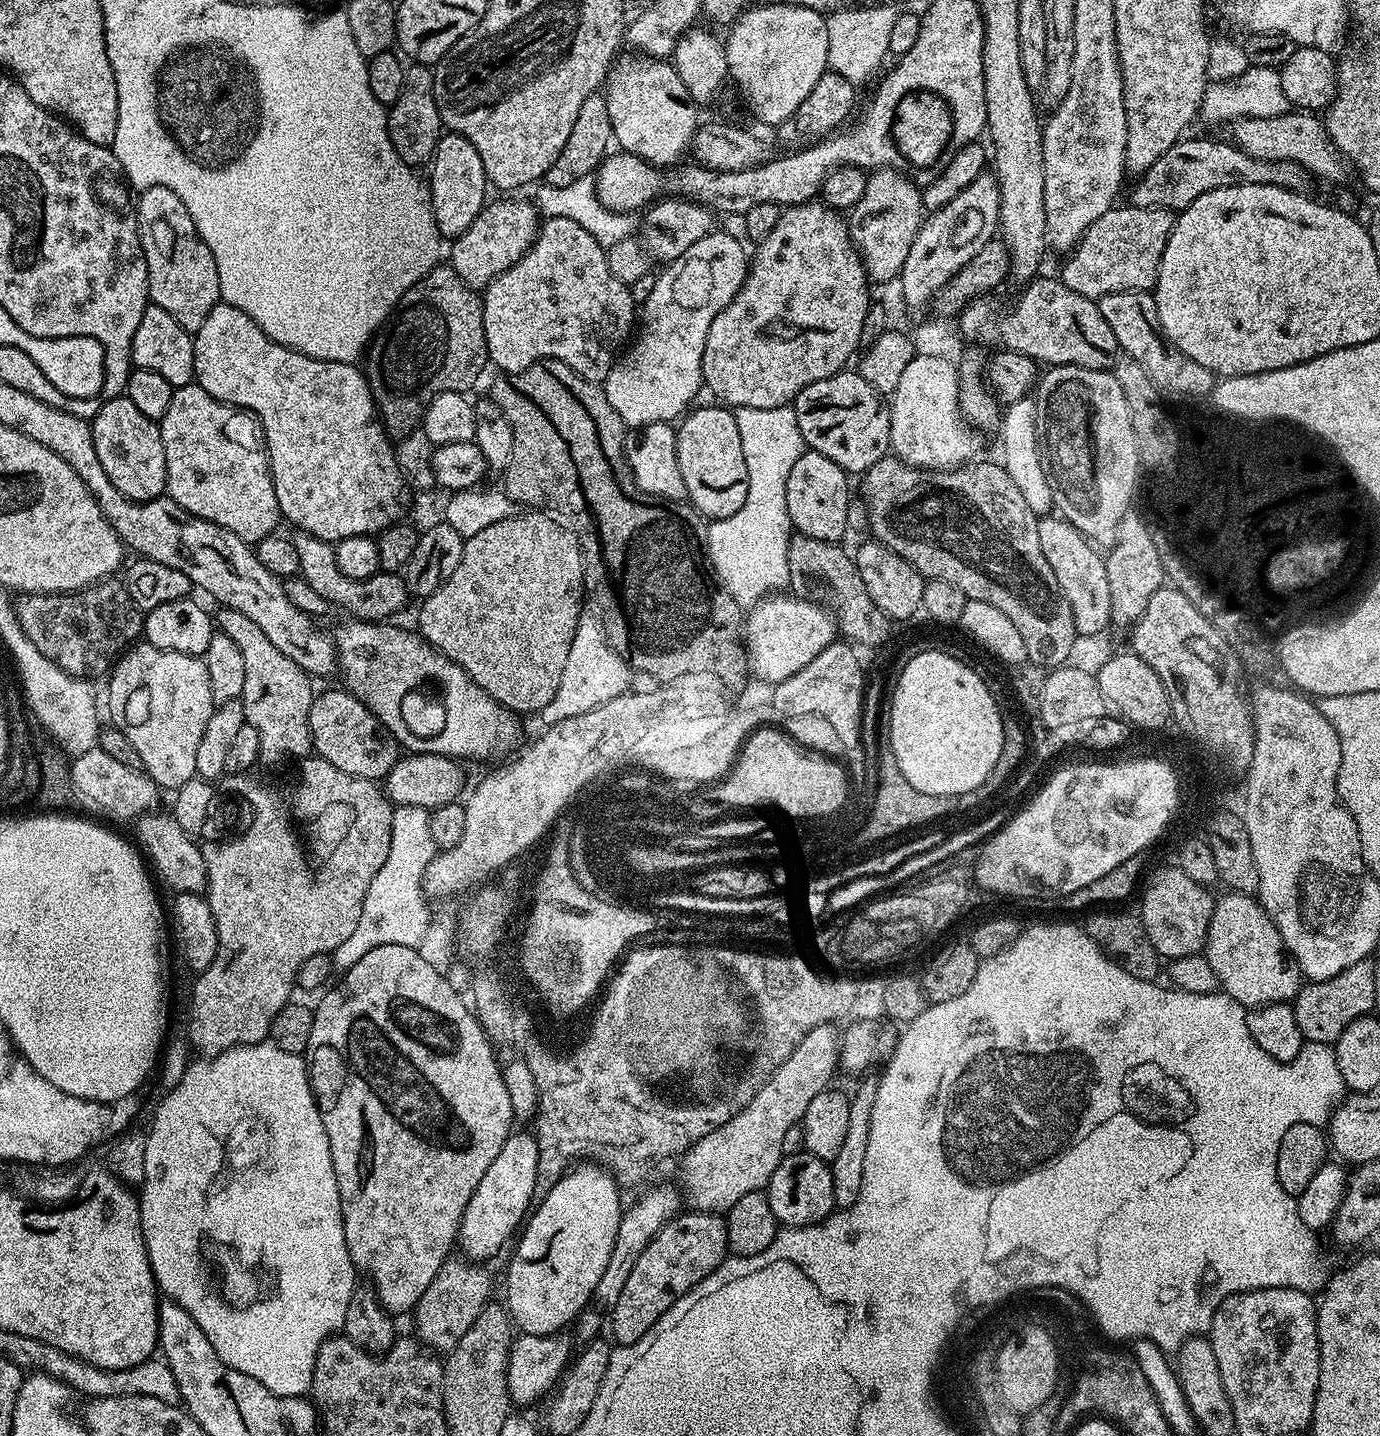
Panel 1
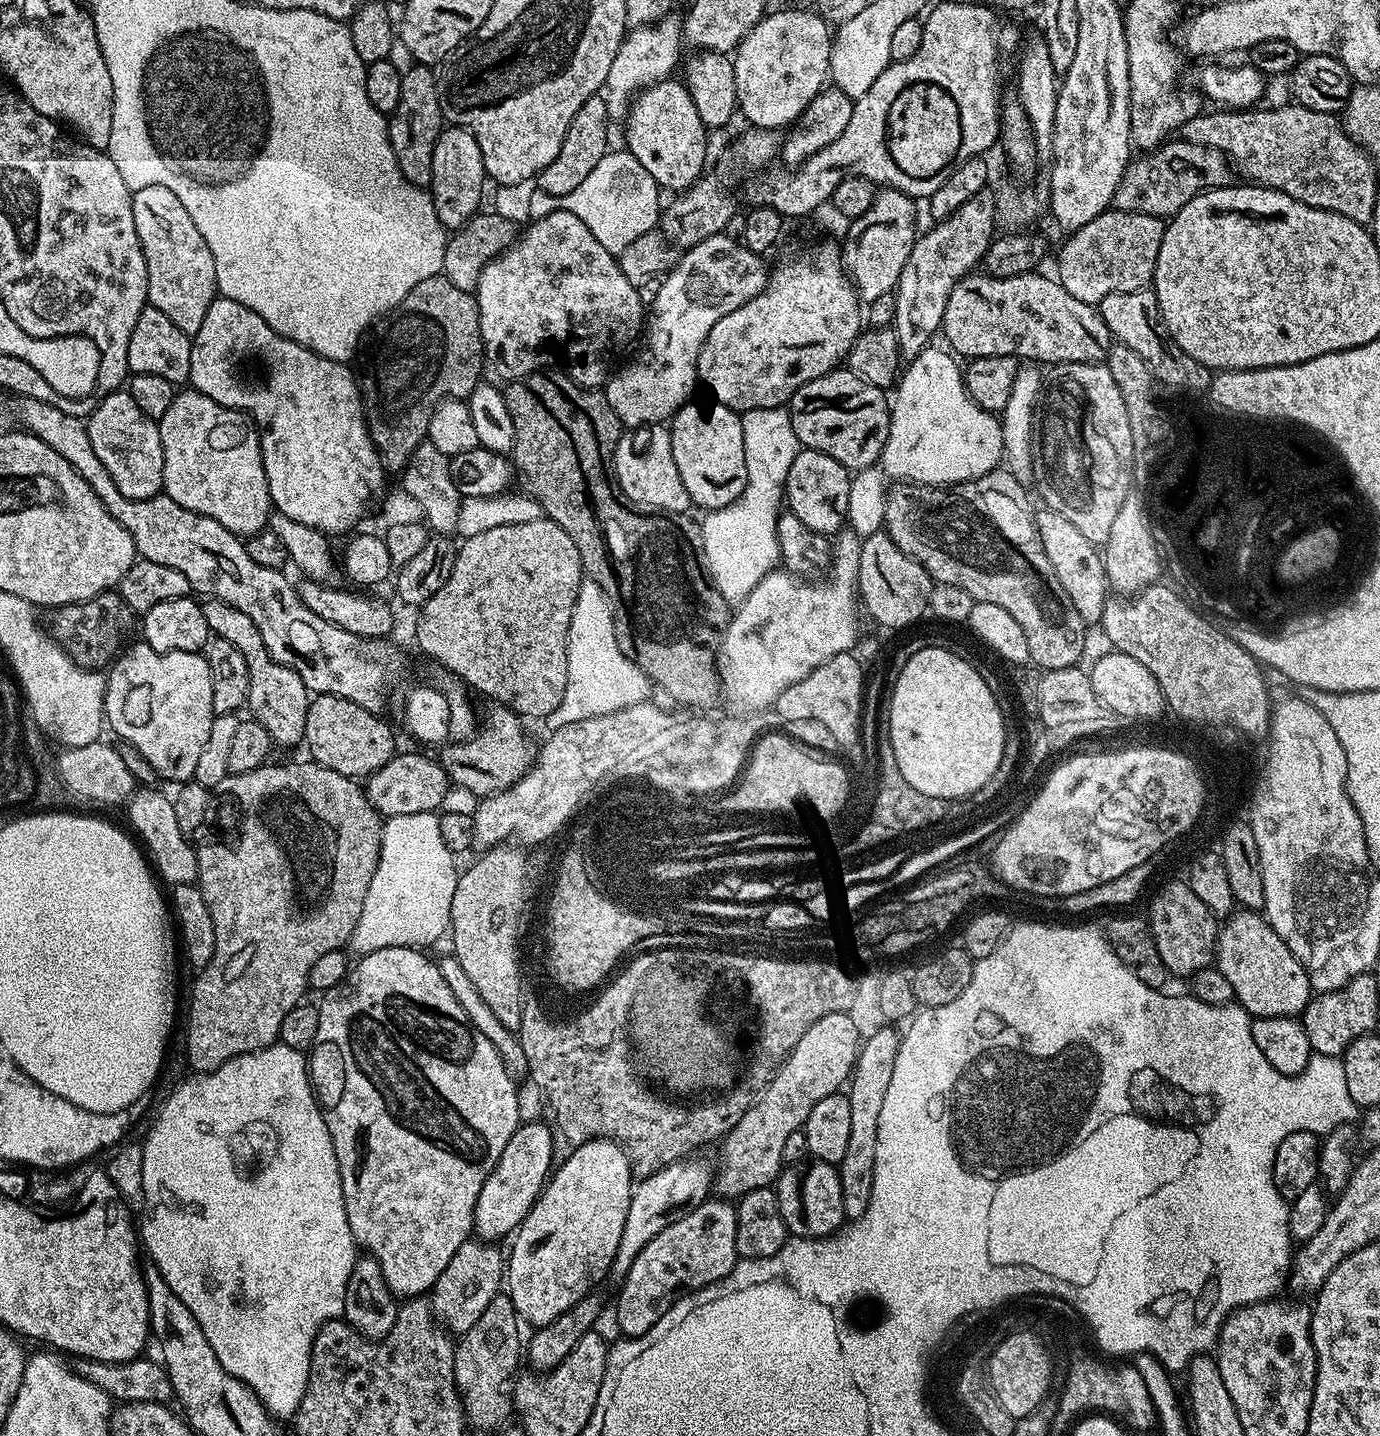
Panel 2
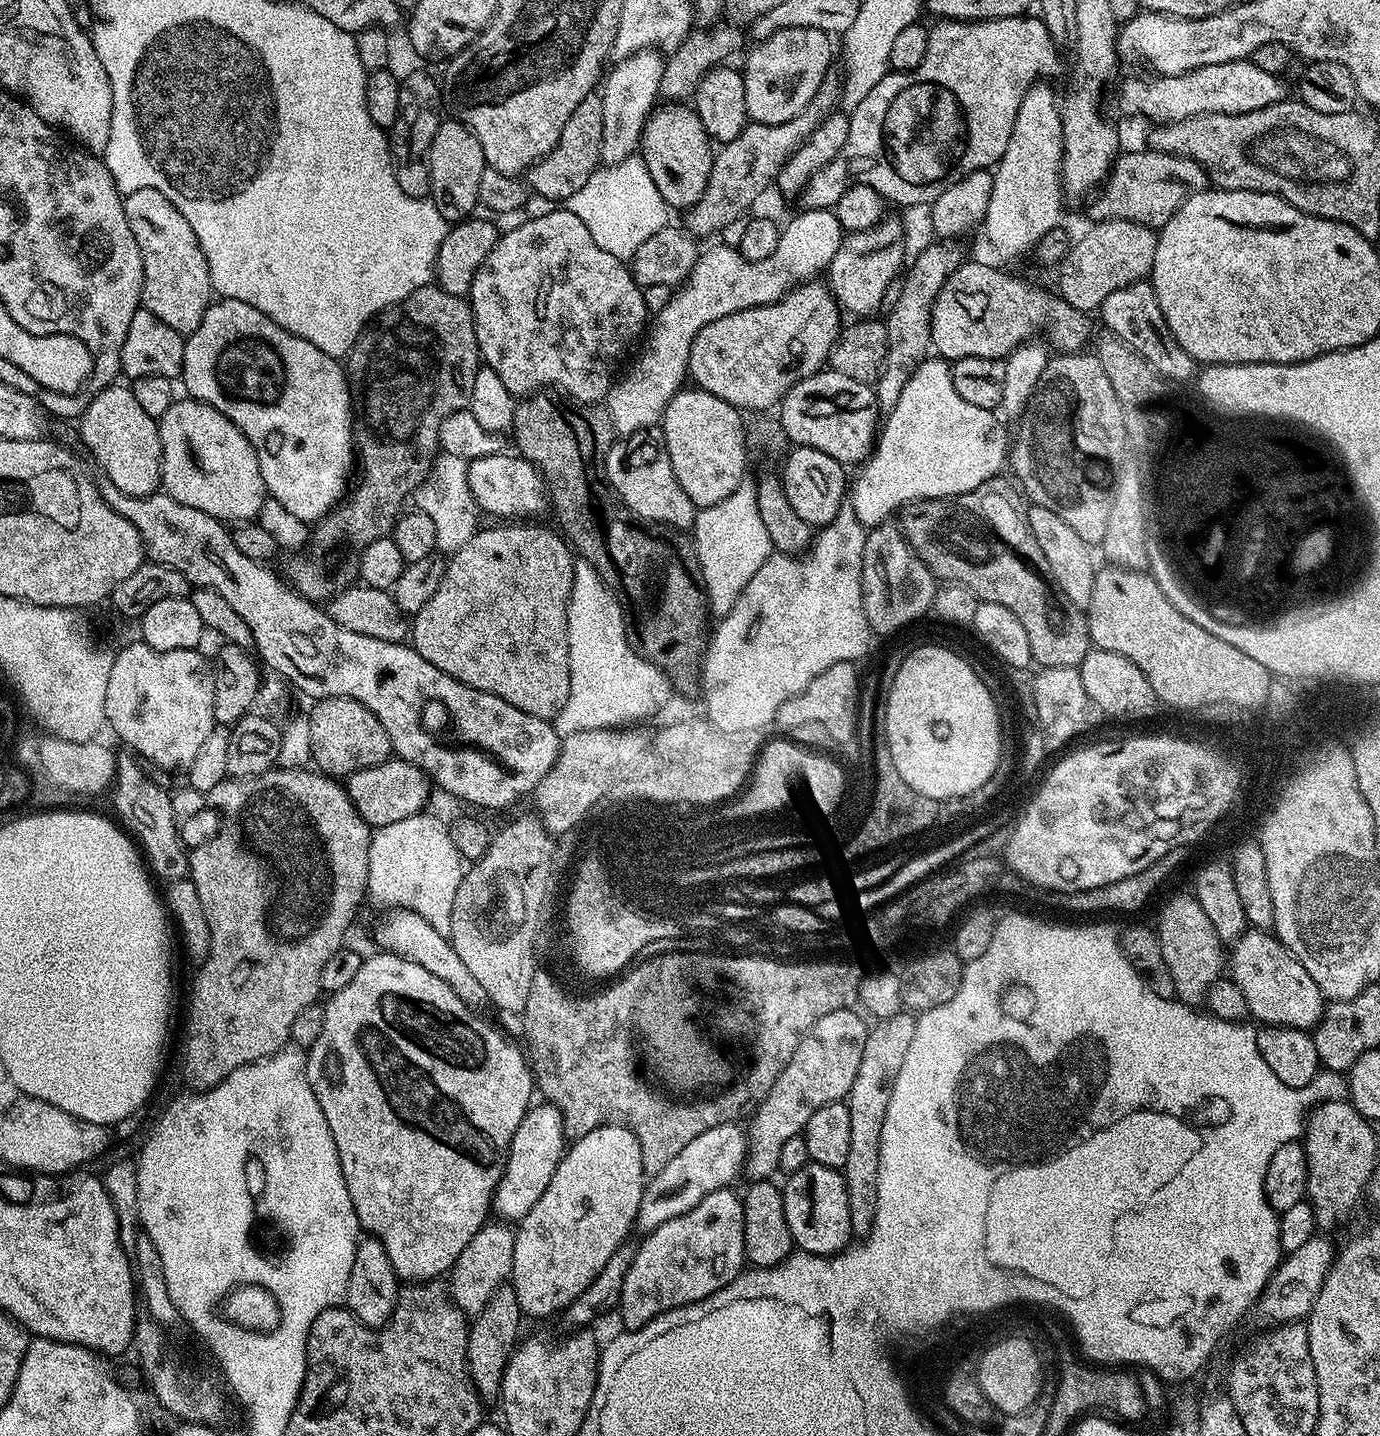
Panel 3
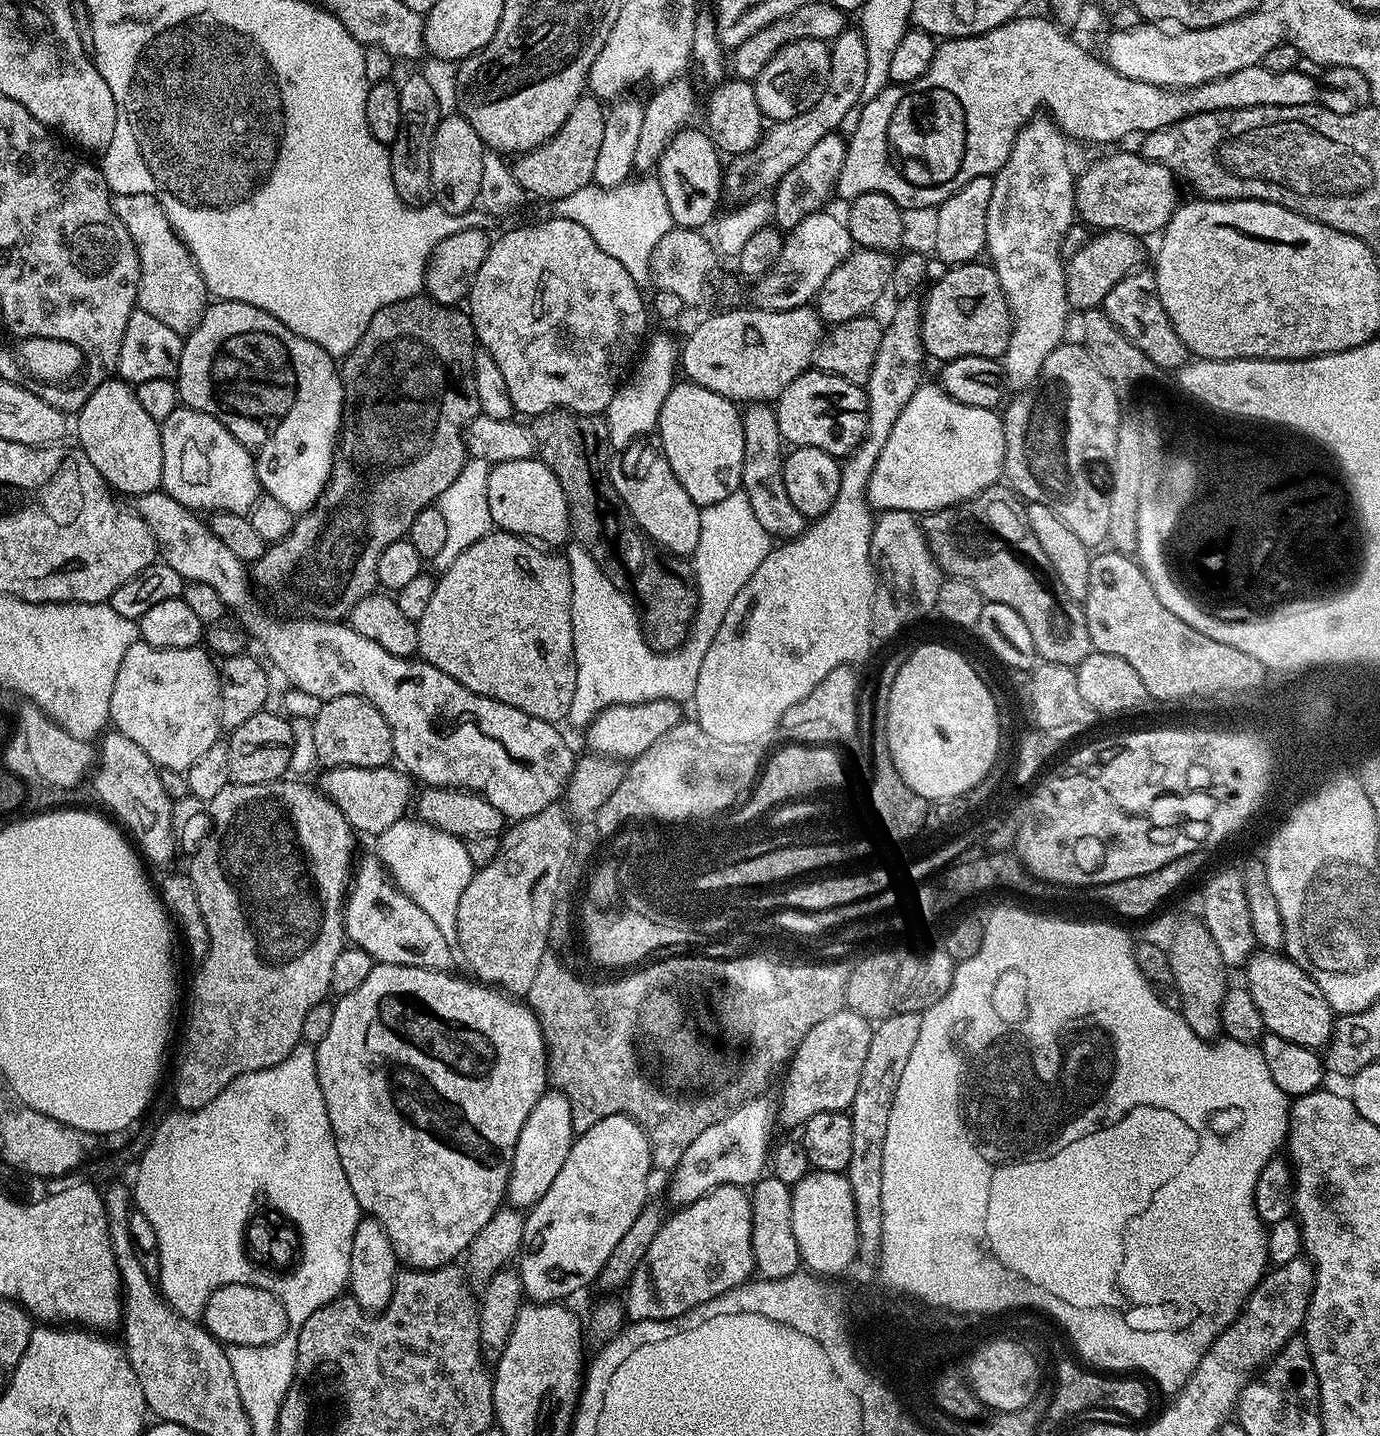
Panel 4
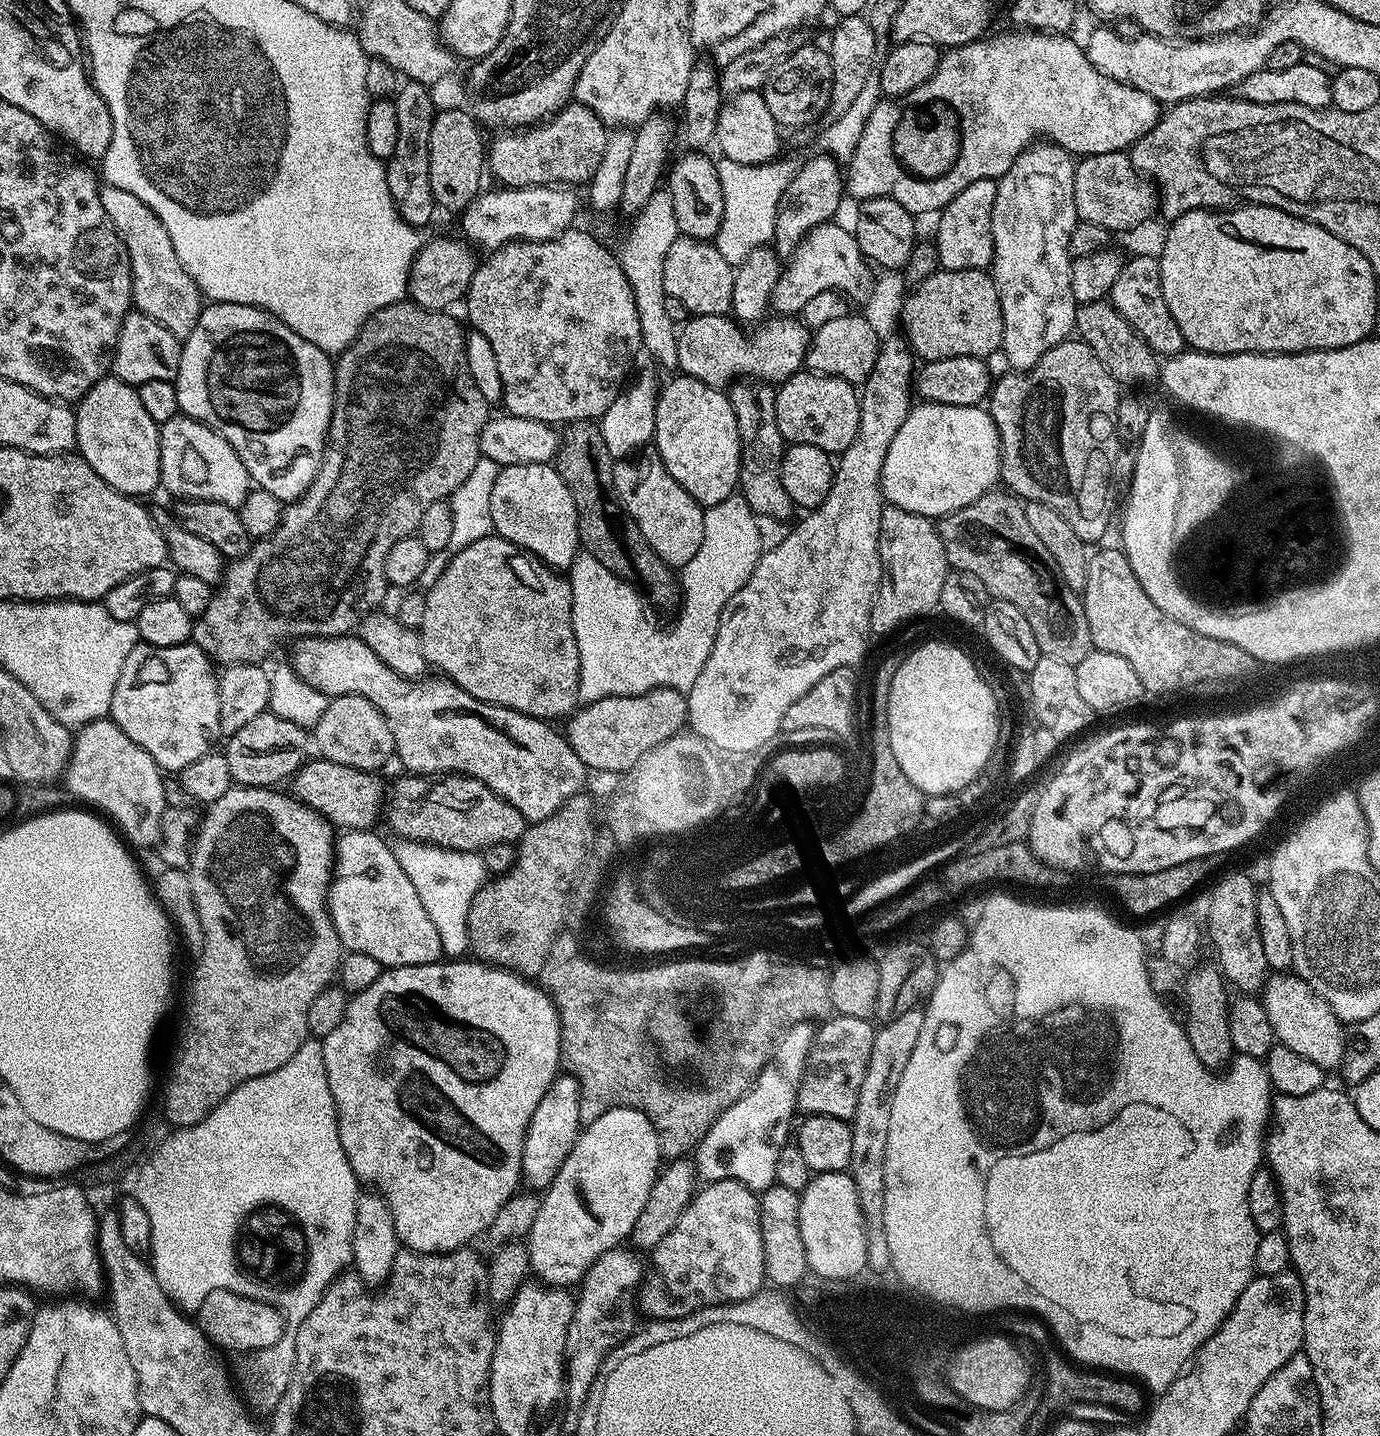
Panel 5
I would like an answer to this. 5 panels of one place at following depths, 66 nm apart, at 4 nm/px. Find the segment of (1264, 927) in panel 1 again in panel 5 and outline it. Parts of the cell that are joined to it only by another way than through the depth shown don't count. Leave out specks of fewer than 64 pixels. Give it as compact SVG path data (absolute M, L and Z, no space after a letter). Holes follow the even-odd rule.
M1295 974L1269 975L1268 981L1264 983L1262 1003L1266 1010L1266 1018L1270 1018L1270 1026L1279 1043L1294 1050L1294 1054L1302 1054L1302 1058L1310 1058L1310 1062L1314 1062L1314 1066L1319 1068L1331 1070L1331 1068L1339 1069L1343 1065L1346 1047L1345 1025L1334 1014L1334 1010L1330 1010L1326 1001L1302 977Z

